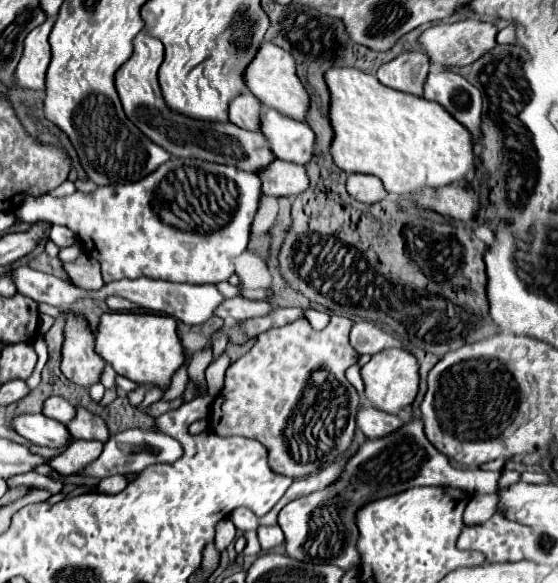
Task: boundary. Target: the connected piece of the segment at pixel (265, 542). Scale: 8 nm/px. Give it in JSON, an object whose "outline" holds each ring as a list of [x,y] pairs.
{"outline":[[[272,525],[272,527],[258,527],[258,541],[260,541],[260,547],[262,551],[270,551],[278,545],[284,543],[284,535],[282,535],[282,529],[278,525]]]}

